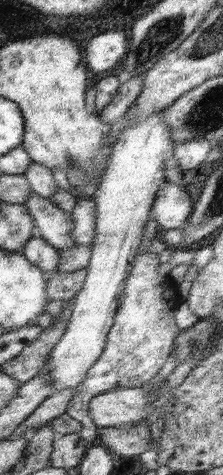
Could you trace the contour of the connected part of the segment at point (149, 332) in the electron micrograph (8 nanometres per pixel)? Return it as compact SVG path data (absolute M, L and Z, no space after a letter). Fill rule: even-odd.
M137 252L133 270L125 283L120 304L114 317L114 325L110 328L105 349L100 359L92 368L89 375L78 386L76 395L69 397L66 413L76 421L82 423L79 432L89 445L97 441L96 424L89 415L90 399L112 389L142 388L148 381L152 381L172 351L176 335L181 333L176 325L174 311L184 303L184 297L178 295L178 287L171 277L162 275L159 255L151 252Z

